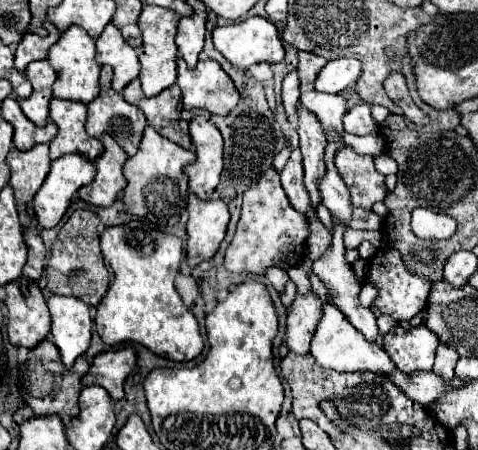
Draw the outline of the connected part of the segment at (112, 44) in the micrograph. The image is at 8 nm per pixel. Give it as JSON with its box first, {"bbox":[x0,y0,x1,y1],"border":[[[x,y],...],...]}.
{"bbox":[97,24,141,92],"border":[[[107,24],[101,38],[97,38],[97,62],[113,68],[111,86],[115,92],[121,92],[139,76],[141,70],[137,50],[125,42],[121,30],[117,30],[113,24]]]}

